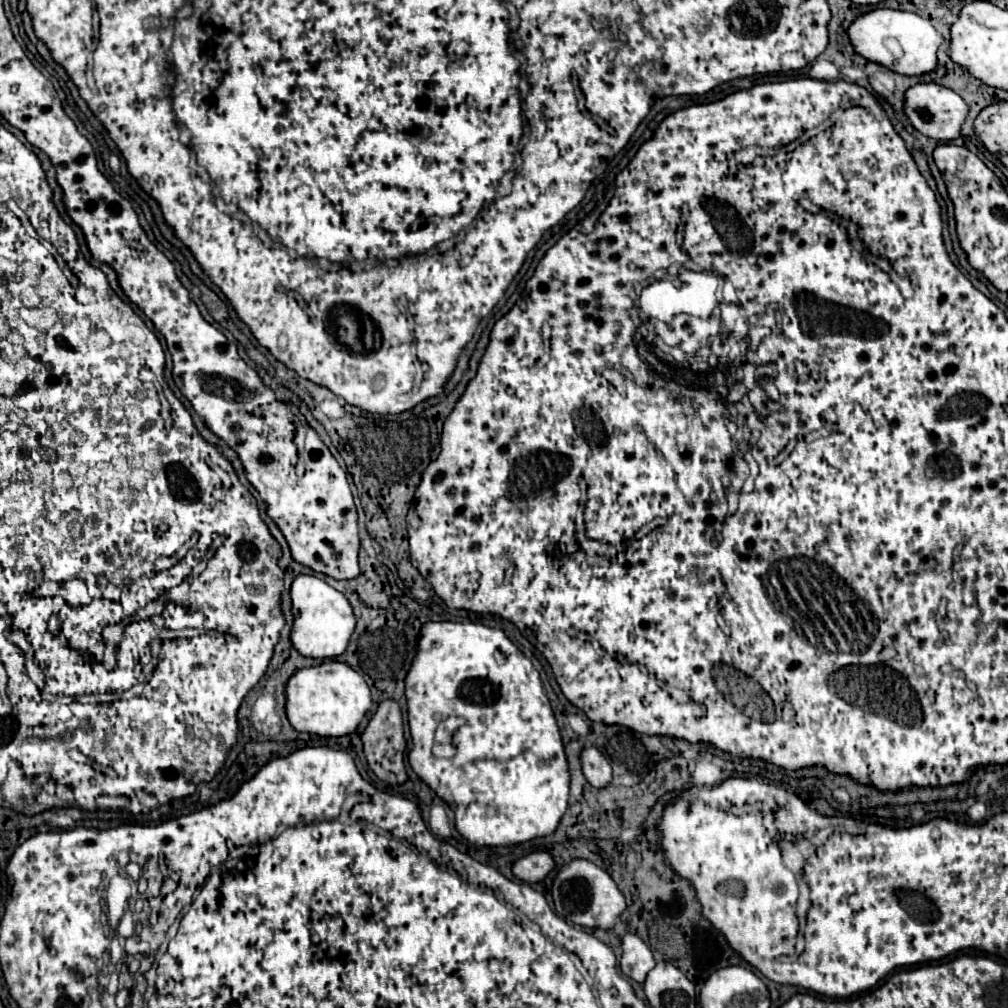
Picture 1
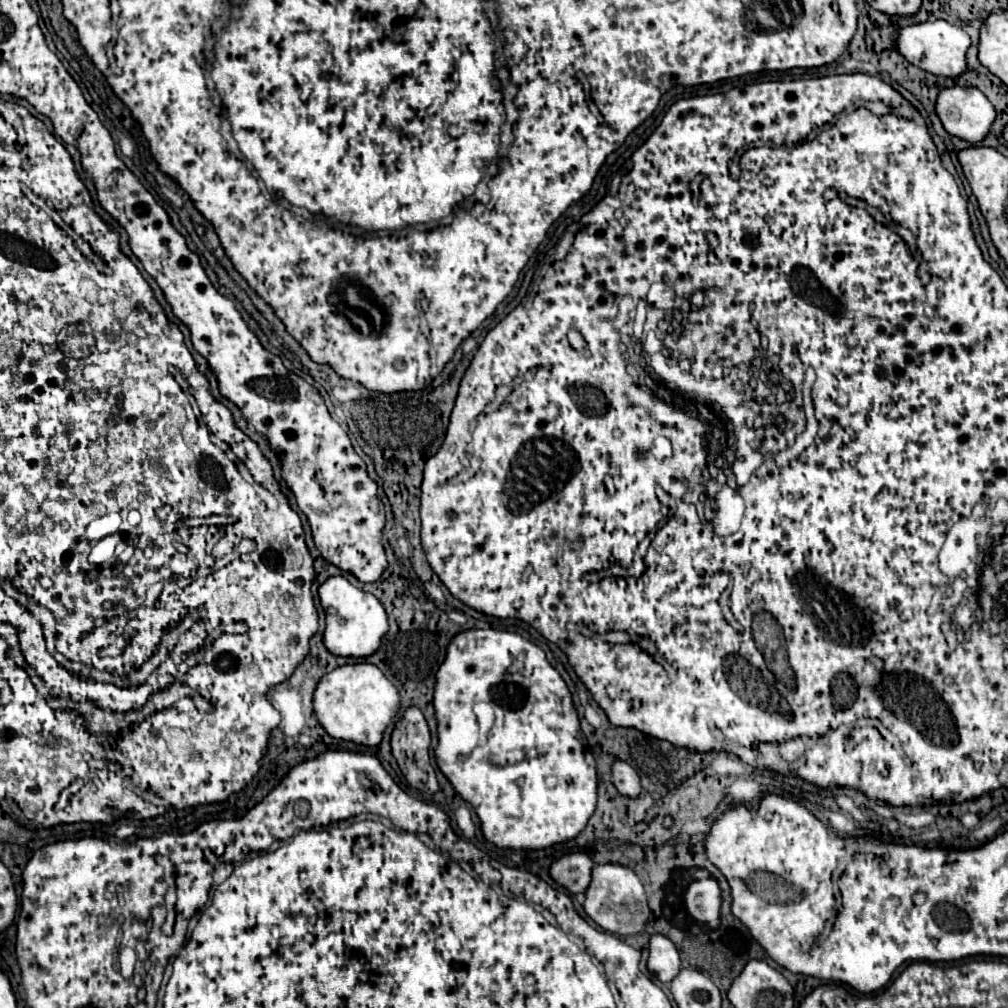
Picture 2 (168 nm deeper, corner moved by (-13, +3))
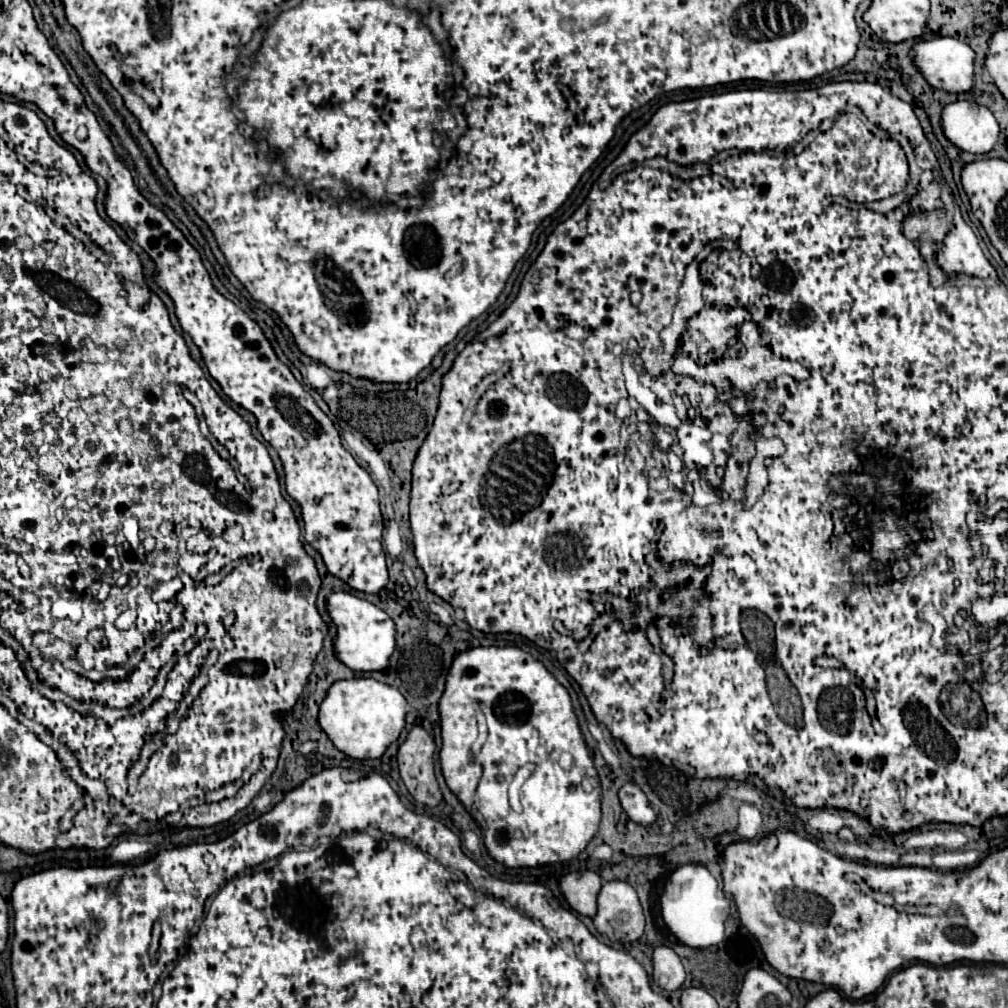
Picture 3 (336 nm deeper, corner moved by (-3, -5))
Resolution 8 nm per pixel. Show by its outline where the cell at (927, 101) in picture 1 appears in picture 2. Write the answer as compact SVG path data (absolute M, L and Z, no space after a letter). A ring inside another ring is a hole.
M951 86L937 94L935 112L943 128L965 142L979 142L995 120L995 108L977 88Z

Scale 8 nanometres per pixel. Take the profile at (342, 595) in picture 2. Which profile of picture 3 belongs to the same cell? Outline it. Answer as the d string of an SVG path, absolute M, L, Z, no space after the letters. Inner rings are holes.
M333 592L327 602L329 616L337 626L335 650L339 660L355 672L379 672L389 666L391 654L395 650L395 622L375 604L357 598L349 592Z

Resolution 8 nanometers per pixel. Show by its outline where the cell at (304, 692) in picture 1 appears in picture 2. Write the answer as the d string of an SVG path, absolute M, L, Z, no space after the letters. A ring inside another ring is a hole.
M345 664L327 672L315 692L313 692L313 710L319 724L333 738L351 740L363 746L377 746L383 738L385 728L399 710L397 688L385 680L381 670L373 664Z

